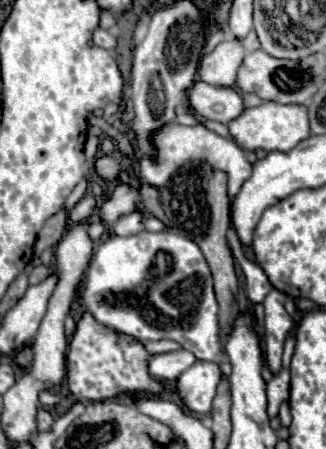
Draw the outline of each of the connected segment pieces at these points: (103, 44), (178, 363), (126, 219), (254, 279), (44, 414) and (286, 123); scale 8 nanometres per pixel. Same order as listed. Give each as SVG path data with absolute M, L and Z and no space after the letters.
M98 28L96 32L94 32L94 44L98 46L98 48L106 48L106 50L114 50L116 48L116 38L108 32L108 30L102 30L102 28Z
M188 350L168 352L168 354L156 354L150 360L150 374L158 380L176 380L186 368L194 364L194 354Z
M140 210L128 214L128 216L122 216L116 224L114 224L114 234L116 236L132 236L132 234L138 234L144 230L144 214Z
M236 244L232 248L232 252L234 252L234 260L240 264L240 268L242 268L244 276L246 276L246 294L248 294L248 300L252 304L260 304L266 298L266 294L272 290L272 284L268 282L264 270L256 262L248 260L242 250L236 250Z
M38 408L38 420L36 420L36 424L38 424L40 432L50 430L50 426L54 424L54 418L50 416L50 412L46 408Z
M262 102L256 108L246 108L238 118L234 118L230 124L230 134L236 138L236 144L244 150L280 150L288 152L298 142L306 140L310 136L310 122L308 122L308 106L302 104L278 104L278 102Z

